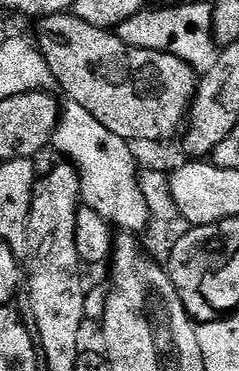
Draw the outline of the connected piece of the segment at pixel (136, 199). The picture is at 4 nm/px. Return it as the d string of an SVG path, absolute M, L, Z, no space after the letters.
M66 102L53 134L52 150L57 150L77 168L81 182L81 203L95 209L118 232L141 233L151 220L147 202L140 192L139 166L133 160L133 151L126 140L115 137L111 129L103 129L83 105Z

